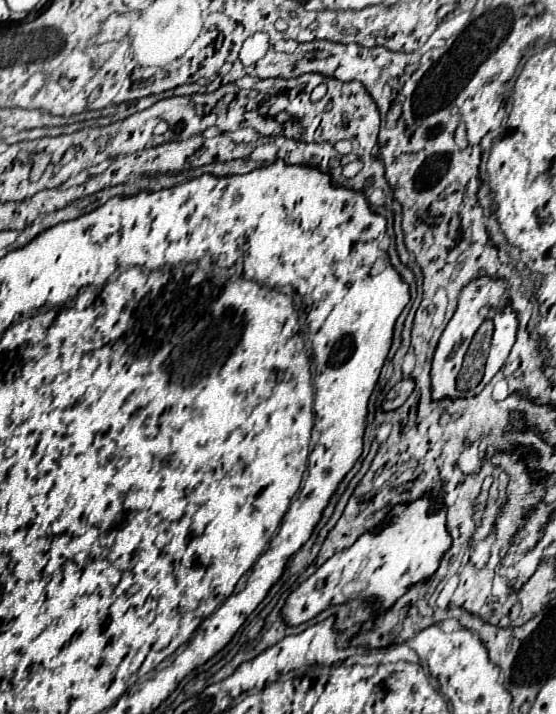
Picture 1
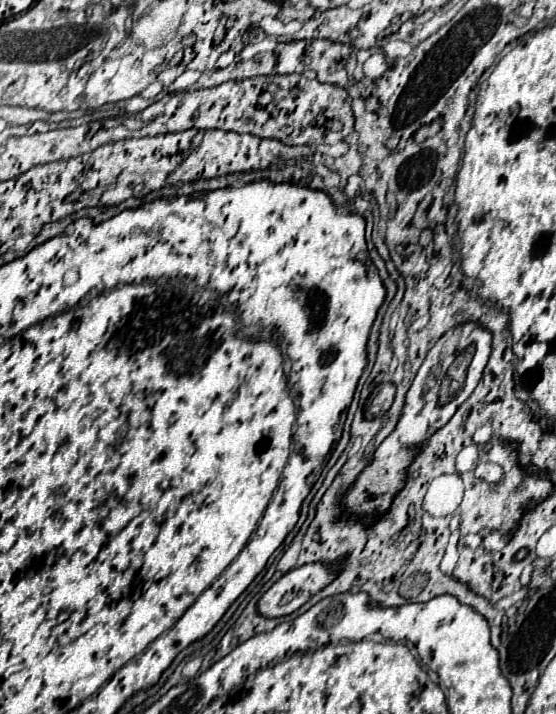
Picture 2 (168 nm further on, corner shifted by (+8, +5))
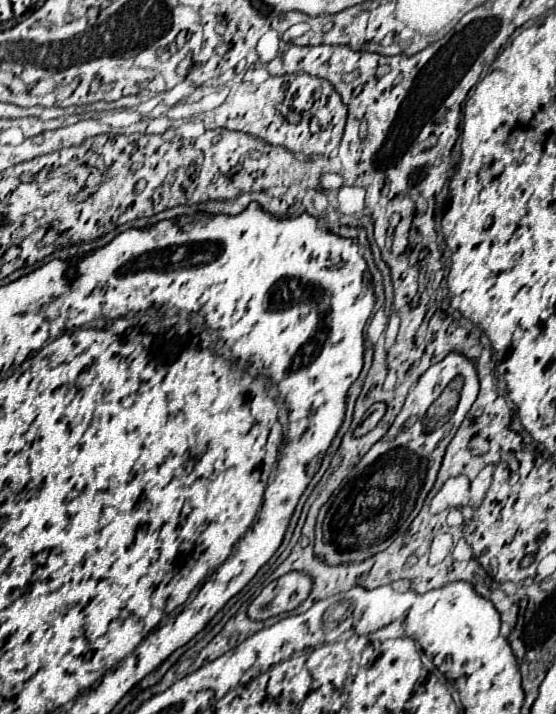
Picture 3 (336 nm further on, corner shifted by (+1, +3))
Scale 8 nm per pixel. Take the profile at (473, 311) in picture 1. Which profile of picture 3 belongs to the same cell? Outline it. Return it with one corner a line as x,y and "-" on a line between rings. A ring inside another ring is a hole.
448,354
442,362
430,366
420,376
388,432
362,456
362,460
350,470
348,478
342,480
330,500
320,508
314,530
314,554
318,558
332,566
362,562
372,558
378,552
378,546
396,534
404,522
408,530
436,482
444,450
474,404
478,388
480,384
474,364
460,354
-
456,376
462,376
464,384
454,416
440,430
424,434
422,418
426,410

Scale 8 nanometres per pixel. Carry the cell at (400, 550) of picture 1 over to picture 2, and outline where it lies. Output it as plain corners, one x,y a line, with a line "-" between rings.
305,564
293,568
263,594
257,610
265,618
289,616
321,592
329,580
333,580
333,568
325,568
325,564

